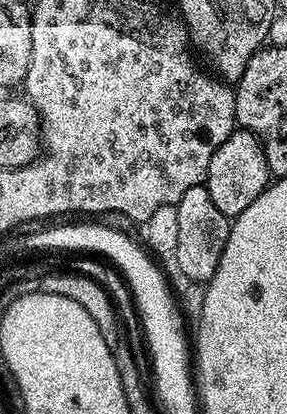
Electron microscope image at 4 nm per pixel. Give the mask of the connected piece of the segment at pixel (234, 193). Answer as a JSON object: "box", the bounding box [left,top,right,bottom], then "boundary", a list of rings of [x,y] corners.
{"box":[204,128,271,219],"boundary":[[[234,128],[233,134],[211,155],[211,167],[207,167],[204,187],[211,195],[211,200],[223,215],[230,219],[238,217],[261,192],[271,183],[271,174],[267,167],[267,155],[261,146],[261,140],[250,129]]]}

